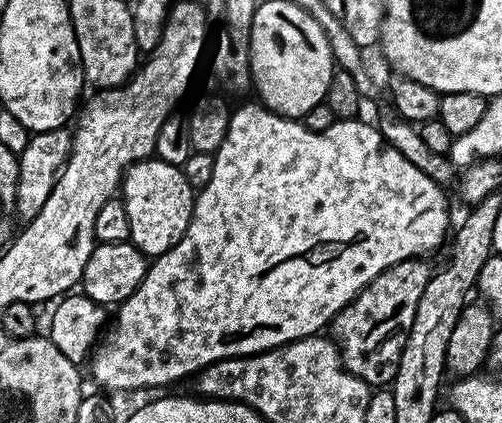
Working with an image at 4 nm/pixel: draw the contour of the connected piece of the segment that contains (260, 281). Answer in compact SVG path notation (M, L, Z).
M254 103L255 105L243 105L240 109L236 108L229 119L229 131L225 135L225 143L221 143L221 147L213 155L215 162L213 163L213 176L210 177L209 183L203 189L198 190L195 206L193 207L193 215L189 227L185 231L185 235L175 244L169 251L165 251L160 257L154 258L148 264L147 274L141 283L141 287L137 287L137 291L133 291L133 295L129 295L129 299L125 299L122 305L118 306L116 315L113 317L113 324L107 332L102 334L101 340L96 344L90 358L89 366L91 365L91 377L103 389L112 389L115 393L131 393L134 389L155 389L158 385L171 385L174 381L179 381L182 377L198 375L204 369L208 369L213 363L217 363L221 359L229 359L230 357L251 357L254 353L263 353L267 349L276 349L279 345L287 345L290 341L300 341L302 337L314 337L320 331L326 330L334 321L335 316L346 307L354 297L371 282L377 275L381 275L381 271L385 271L389 267L393 267L397 263L407 261L411 257L420 259L426 258L427 253L431 253L434 249L442 250L445 242L449 237L449 230L452 228L453 220L447 214L447 197L444 186L433 183L433 179L429 179L429 175L425 175L425 171L421 171L417 167L413 167L413 163L409 163L409 159L405 159L405 155L401 155L401 151L397 151L397 147L390 145L382 133L374 124L366 125L363 119L352 119L350 121L341 121L336 119L334 123L327 128L324 133L317 131L309 131L309 127L304 125L302 120L293 117L283 117L280 113L275 113L268 109L262 103Z

